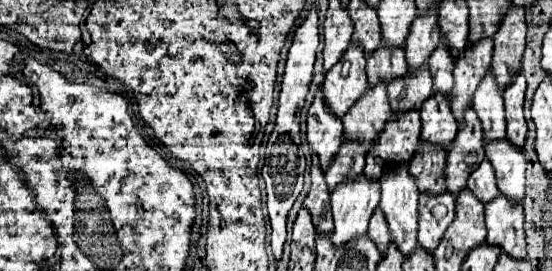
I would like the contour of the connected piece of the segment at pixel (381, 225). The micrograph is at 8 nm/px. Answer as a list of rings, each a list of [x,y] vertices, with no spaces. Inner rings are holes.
[[[379,209],[373,213],[373,217],[371,217],[371,221],[369,221],[369,231],[367,231],[367,235],[377,243],[377,247],[379,247],[381,253],[387,251],[387,245],[389,245],[389,241],[391,241],[391,233],[387,231],[387,221],[383,219],[383,213],[381,213]]]

